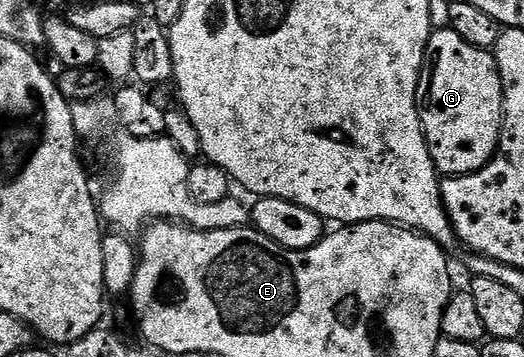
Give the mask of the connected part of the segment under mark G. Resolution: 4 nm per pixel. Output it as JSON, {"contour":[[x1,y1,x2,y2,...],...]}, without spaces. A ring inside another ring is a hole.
{"contour":[[450,27,436,29,421,67,417,109,433,165,442,177,469,176,492,160,501,139,504,106,496,55,463,42]]}

